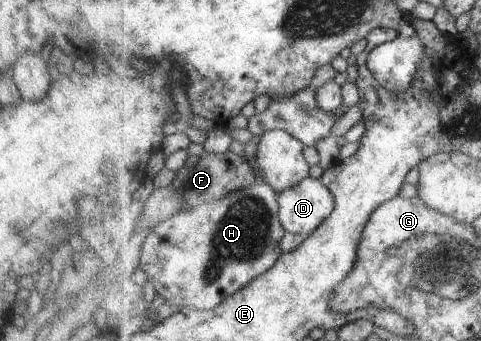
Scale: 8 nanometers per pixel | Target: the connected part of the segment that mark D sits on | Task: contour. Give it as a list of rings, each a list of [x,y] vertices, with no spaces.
[[[305,178],[298,186],[287,188],[279,194],[280,222],[283,223],[288,233],[299,234],[308,238],[324,221],[331,216],[335,209],[335,195],[321,179]]]

